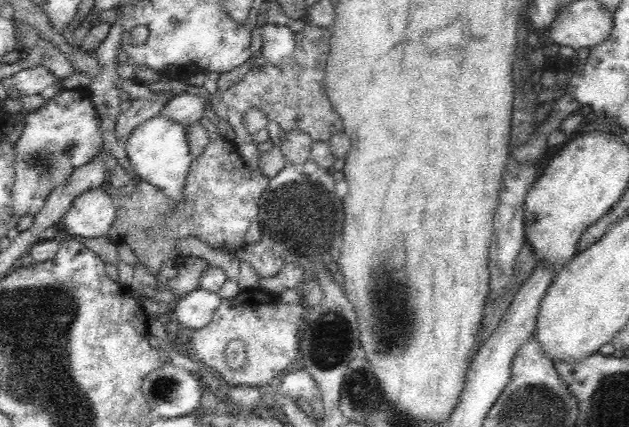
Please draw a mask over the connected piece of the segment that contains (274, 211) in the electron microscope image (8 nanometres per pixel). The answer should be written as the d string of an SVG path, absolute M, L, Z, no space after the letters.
M287 163L281 171L270 179L268 188L259 199L258 224L262 233L261 241L242 247L240 258L249 262L259 278L274 277L280 268L290 259L298 260L303 254L315 256L317 260L329 260L327 252L337 236L341 236L344 226L344 208L342 198L327 191L315 178L309 178L303 172L302 164Z

